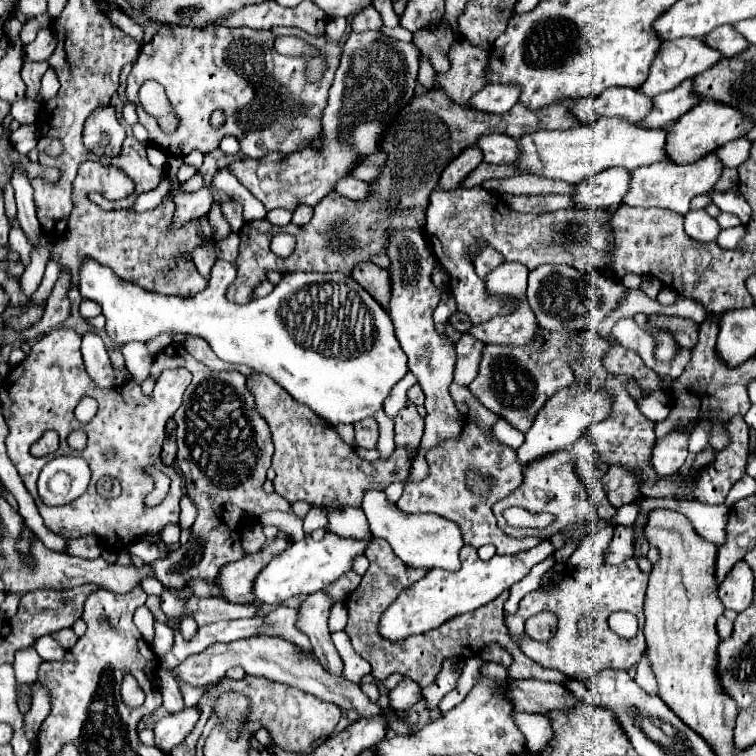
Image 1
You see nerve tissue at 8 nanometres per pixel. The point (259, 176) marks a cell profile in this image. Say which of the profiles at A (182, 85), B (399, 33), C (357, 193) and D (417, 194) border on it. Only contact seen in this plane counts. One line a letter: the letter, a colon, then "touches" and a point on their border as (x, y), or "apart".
A: touches (328, 91)
B: touches (393, 39)
C: touches (340, 179)
D: touches (392, 120)

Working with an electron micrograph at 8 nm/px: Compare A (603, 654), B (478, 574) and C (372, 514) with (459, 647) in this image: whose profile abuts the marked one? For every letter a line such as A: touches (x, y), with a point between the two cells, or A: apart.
A: touches (525, 654)
B: touches (429, 630)
C: touches (397, 555)

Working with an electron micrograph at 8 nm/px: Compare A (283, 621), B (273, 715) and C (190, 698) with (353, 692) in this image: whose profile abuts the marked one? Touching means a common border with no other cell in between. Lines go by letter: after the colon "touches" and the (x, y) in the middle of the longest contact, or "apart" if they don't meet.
A: touches (279, 636)
B: touches (297, 689)
C: touches (190, 682)

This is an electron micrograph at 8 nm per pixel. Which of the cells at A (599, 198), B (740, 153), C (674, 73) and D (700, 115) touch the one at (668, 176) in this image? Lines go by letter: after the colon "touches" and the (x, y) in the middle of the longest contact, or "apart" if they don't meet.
A: touches (628, 189)
B: touches (719, 159)
C: apart
D: touches (688, 163)

